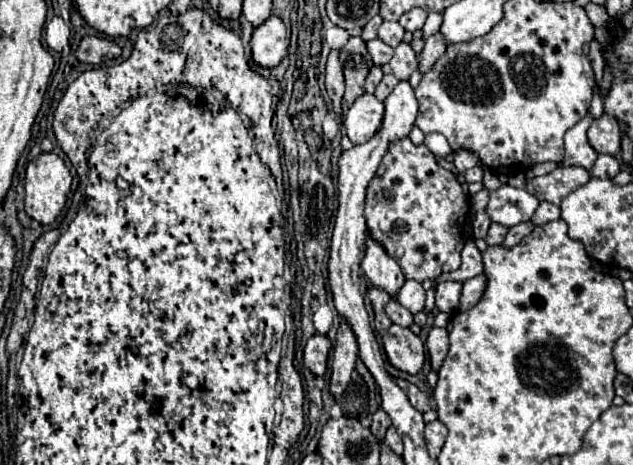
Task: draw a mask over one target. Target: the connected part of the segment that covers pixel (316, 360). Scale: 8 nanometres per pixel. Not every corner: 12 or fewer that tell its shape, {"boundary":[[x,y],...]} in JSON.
{"boundary":[[314,335],[304,347],[304,367],[326,373],[330,339]]}

